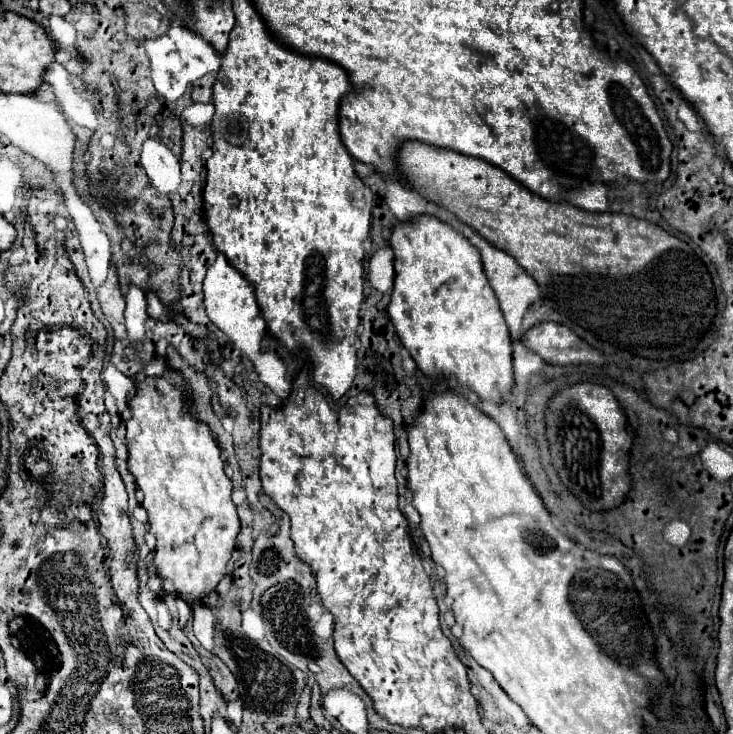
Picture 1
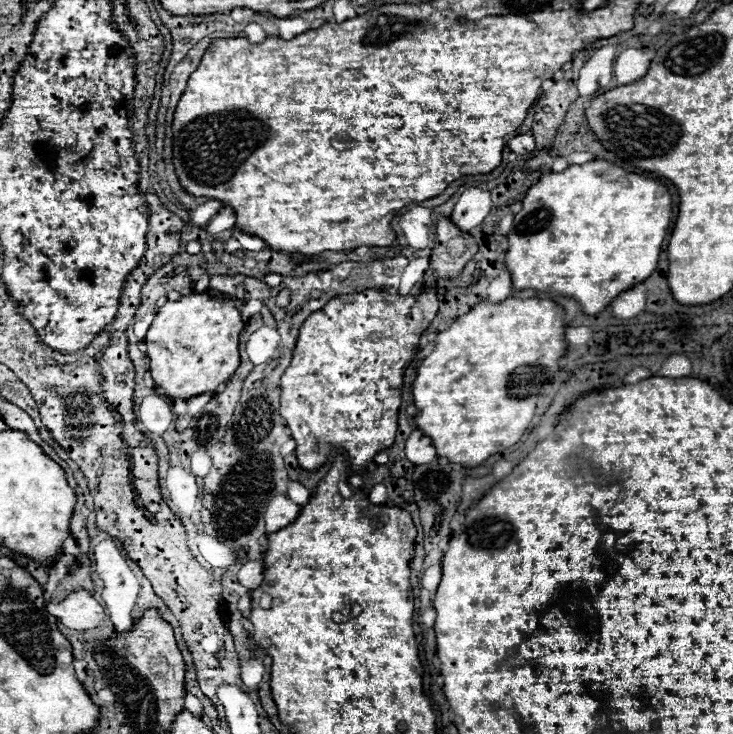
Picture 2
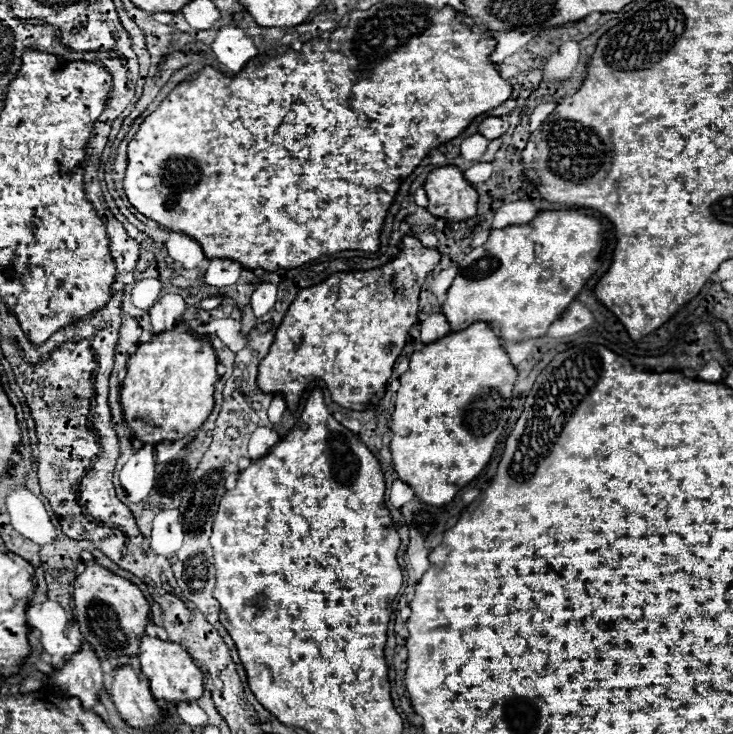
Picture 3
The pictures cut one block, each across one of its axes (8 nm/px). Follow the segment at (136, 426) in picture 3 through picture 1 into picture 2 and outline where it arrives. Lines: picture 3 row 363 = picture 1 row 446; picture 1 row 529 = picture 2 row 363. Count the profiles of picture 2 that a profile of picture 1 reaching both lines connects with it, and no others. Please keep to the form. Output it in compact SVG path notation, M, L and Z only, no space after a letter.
M208 292L182 296L178 302L166 302L146 336L150 372L160 394L172 400L188 400L204 392L216 392L222 382L234 376L238 356L238 336L244 328L238 308L232 300L210 298Z

